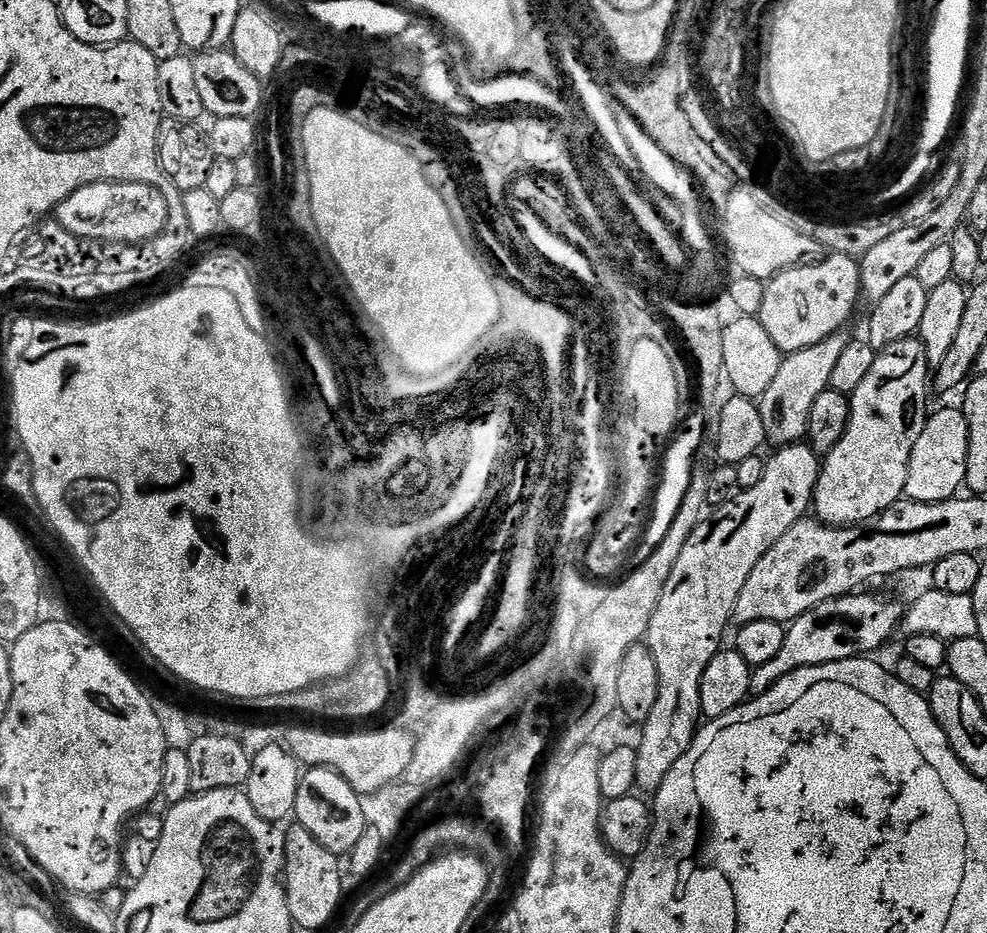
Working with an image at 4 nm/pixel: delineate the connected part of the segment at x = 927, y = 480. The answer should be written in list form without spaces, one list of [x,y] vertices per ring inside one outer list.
[[[959,407],[933,411],[926,426],[914,442],[914,454],[910,454],[910,466],[906,474],[904,496],[909,500],[937,504],[951,500],[959,488],[965,487],[966,466],[968,465],[968,423]]]

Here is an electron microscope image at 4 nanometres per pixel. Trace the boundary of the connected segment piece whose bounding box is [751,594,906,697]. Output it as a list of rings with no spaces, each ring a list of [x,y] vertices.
[[[853,594],[851,596],[839,596],[836,600],[827,600],[819,604],[814,610],[802,614],[786,628],[786,642],[782,642],[782,650],[771,662],[766,662],[761,668],[755,669],[752,674],[753,697],[766,694],[782,678],[786,678],[799,668],[810,666],[822,666],[830,662],[842,662],[853,658],[864,658],[869,654],[876,654],[880,647],[891,638],[901,627],[905,605],[899,604],[896,600],[884,601],[880,596],[860,596],[864,594]]]

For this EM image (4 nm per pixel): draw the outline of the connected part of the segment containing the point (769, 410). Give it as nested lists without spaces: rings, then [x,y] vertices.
[[[841,330],[829,340],[797,352],[789,352],[781,359],[778,375],[774,382],[770,382],[770,390],[766,390],[766,394],[758,400],[764,438],[769,445],[774,444],[772,446],[776,448],[788,447],[807,437],[814,402],[830,388],[830,374],[834,374],[839,356],[846,351],[850,339],[849,333],[846,333]]]

